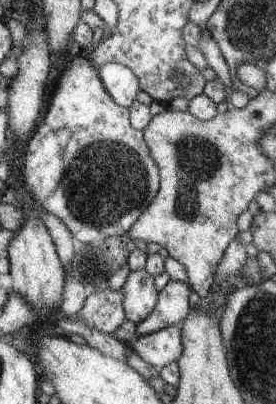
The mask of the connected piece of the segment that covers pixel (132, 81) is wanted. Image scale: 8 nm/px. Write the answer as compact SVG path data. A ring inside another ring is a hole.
M111 62L99 68L102 83L120 106L129 108L140 91L137 75L126 65Z

